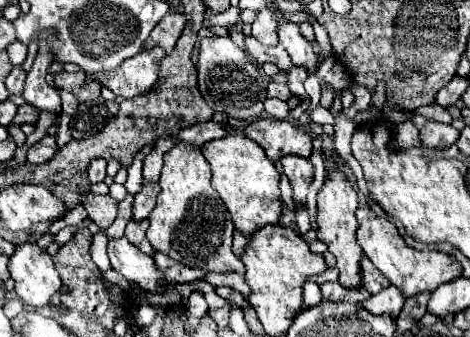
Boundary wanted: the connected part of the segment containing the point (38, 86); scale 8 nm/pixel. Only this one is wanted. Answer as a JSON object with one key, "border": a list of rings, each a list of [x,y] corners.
{"border":[[[42,43],[38,57],[30,69],[30,73],[26,75],[26,87],[24,87],[24,99],[28,105],[32,105],[38,113],[54,113],[60,115],[62,107],[60,107],[60,97],[58,93],[46,83],[46,69],[50,67],[52,59],[50,59],[50,51],[48,45]]]}

